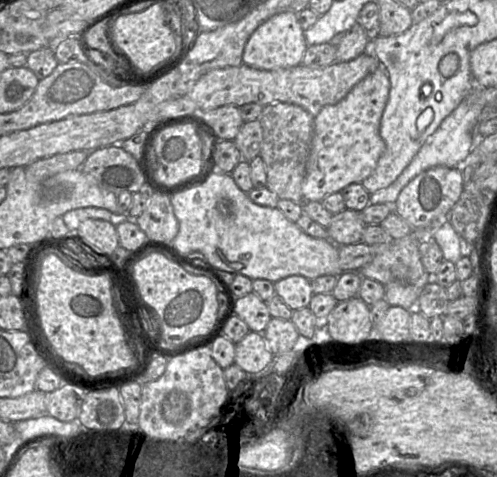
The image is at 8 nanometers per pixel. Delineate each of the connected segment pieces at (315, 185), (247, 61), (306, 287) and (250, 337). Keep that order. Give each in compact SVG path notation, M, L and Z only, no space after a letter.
M379 66L358 82L341 101L324 106L314 117L314 134L302 183L304 201L322 201L352 183L362 183L373 173L385 151L380 122L389 91L389 77Z
M282 12L262 23L248 39L242 56L243 64L263 70L290 68L300 65L308 45L297 13Z
M291 275L274 283L275 295L292 310L307 308L313 296L311 282L300 275Z
M250 331L241 341L235 344L235 360L247 374L264 370L272 361L270 352L262 333Z

